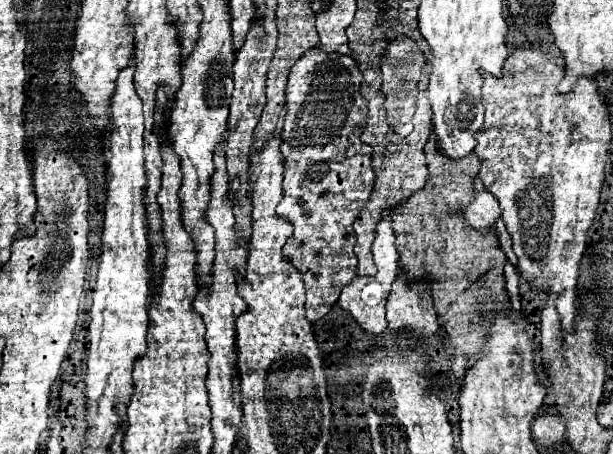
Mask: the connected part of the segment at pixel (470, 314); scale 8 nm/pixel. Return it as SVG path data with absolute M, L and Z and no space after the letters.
M432 132L426 144L426 164L430 170L428 184L392 210L396 248L410 280L418 280L426 274L432 278L434 308L440 320L444 320L442 326L448 332L448 342L470 362L470 356L480 350L482 338L486 338L486 318L478 312L478 304L508 302L502 272L506 256L494 232L478 234L464 220L464 208L476 194L474 180L480 172L480 158L474 156L474 152L460 160L444 156L444 152L436 148L436 134Z

